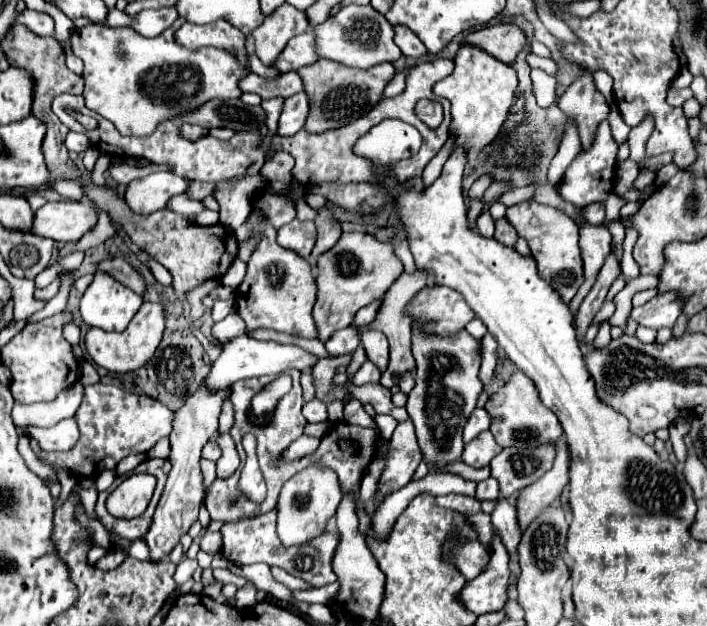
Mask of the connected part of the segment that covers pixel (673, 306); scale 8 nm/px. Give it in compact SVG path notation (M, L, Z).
M664 292L664 294L656 294L656 298L648 300L644 306L632 308L630 318L634 318L640 326L648 326L648 328L658 330L662 326L672 328L680 314L682 314L680 294Z

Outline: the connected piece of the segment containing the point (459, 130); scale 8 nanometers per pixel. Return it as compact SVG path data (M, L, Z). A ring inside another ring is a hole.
M460 46L456 58L454 58L454 72L440 82L434 84L432 92L436 96L442 96L450 102L450 130L448 134L454 136L454 148L468 146L468 150L482 152L500 132L510 106L514 104L514 90L516 90L518 78L516 72L492 58L490 54L472 48L472 46Z

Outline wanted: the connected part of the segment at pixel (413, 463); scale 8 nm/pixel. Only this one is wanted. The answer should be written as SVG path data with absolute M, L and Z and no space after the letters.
M402 422L396 426L386 450L378 450L378 458L384 460L384 470L378 478L376 496L386 498L400 490L412 480L416 466L422 462L420 446L416 442L412 422Z

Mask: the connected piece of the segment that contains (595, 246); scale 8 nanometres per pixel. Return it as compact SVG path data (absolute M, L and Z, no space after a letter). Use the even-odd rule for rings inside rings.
M582 218L582 222L580 222L580 248L582 248L582 260L584 260L584 284L580 286L578 294L570 302L572 312L578 310L580 302L594 286L596 276L600 272L600 266L604 264L604 258L610 254L610 242L612 242L612 234L606 226L590 226Z

